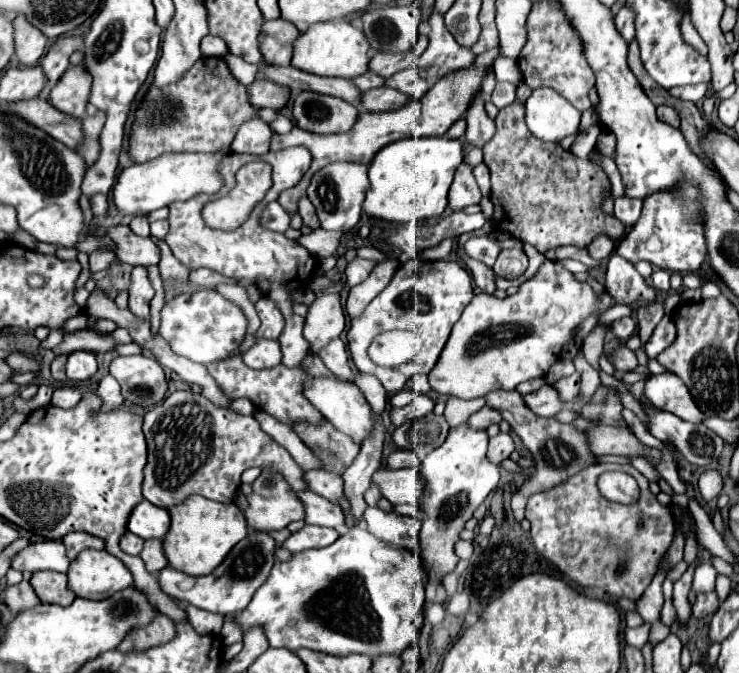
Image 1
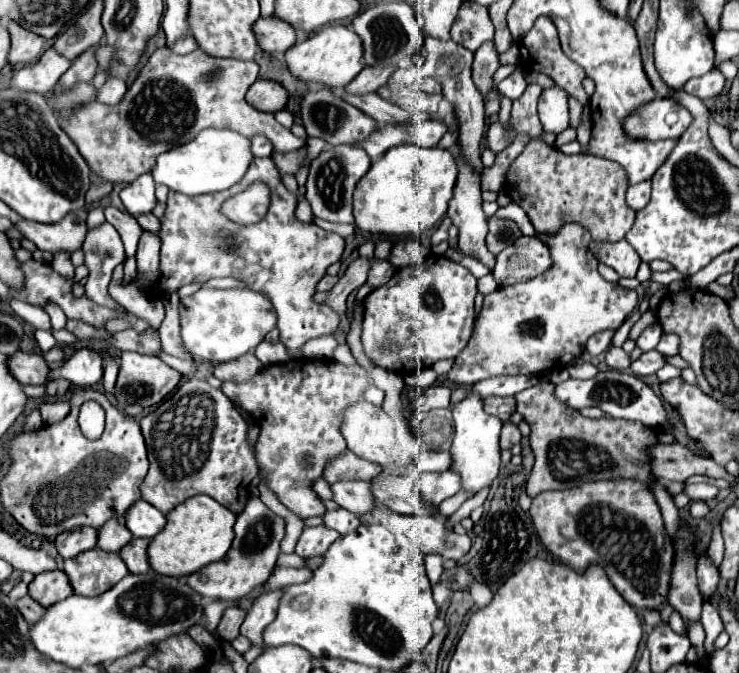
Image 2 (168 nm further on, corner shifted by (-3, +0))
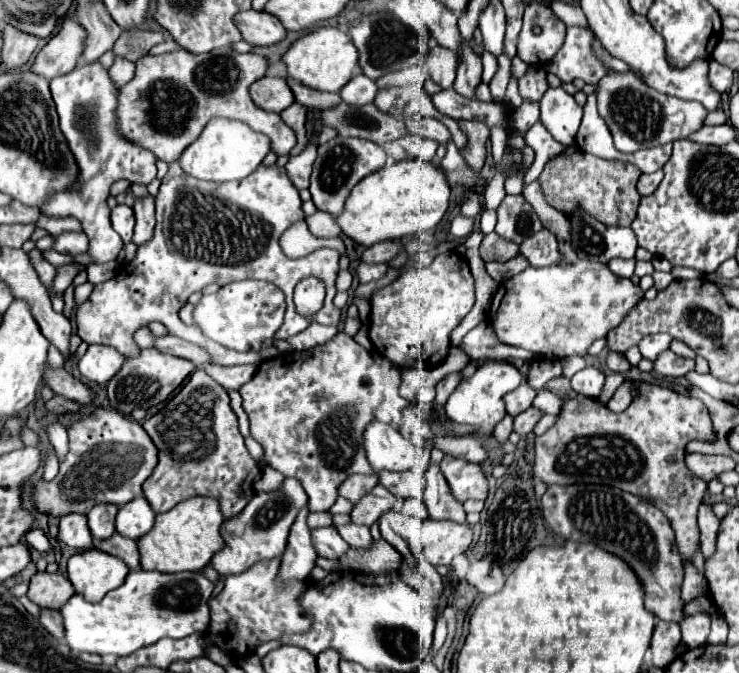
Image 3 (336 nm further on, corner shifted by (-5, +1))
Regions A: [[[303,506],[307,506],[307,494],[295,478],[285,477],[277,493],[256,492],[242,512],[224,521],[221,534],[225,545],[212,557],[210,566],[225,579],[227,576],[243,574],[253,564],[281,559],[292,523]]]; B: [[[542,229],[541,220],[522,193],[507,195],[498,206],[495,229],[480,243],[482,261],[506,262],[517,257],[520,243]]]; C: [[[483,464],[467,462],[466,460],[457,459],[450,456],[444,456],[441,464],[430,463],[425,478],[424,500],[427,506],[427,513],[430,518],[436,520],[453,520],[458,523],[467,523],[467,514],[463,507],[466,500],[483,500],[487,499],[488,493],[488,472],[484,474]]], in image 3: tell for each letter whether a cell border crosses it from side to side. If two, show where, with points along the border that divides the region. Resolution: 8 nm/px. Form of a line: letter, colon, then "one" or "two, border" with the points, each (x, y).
A: one
B: two, border (493, 232), (506, 239), (518, 245)
C: two, border (440, 464), (441, 474), (449, 492), (462, 503)

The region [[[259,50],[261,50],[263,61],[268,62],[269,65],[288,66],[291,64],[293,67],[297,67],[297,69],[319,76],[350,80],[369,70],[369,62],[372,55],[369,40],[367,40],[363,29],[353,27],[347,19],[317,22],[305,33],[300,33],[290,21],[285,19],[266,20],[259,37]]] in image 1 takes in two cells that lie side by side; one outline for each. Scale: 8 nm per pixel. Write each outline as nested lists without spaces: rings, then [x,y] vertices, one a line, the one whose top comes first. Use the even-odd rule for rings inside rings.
[[[281,18],[266,20],[259,37],[263,61],[269,65],[290,65],[294,43],[301,34],[290,21]]]
[[[347,19],[317,22],[294,43],[291,65],[306,72],[330,78],[354,79],[369,70],[371,46],[363,29],[353,27]]]

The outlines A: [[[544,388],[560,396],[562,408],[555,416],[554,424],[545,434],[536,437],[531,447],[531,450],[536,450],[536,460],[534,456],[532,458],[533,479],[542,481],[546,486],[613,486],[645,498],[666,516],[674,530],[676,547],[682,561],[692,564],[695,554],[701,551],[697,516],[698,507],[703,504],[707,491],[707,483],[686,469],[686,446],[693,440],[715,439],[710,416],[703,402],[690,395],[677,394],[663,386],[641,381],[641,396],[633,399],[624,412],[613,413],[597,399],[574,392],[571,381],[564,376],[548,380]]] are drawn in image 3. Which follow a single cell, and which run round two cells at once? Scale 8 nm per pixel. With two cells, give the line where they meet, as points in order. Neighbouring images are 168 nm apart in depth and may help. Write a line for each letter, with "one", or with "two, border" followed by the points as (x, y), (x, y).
A: one

